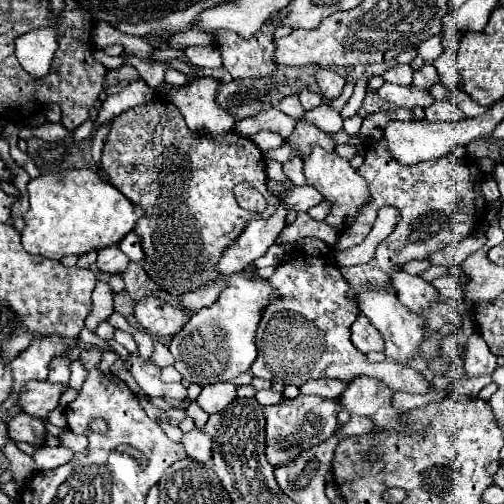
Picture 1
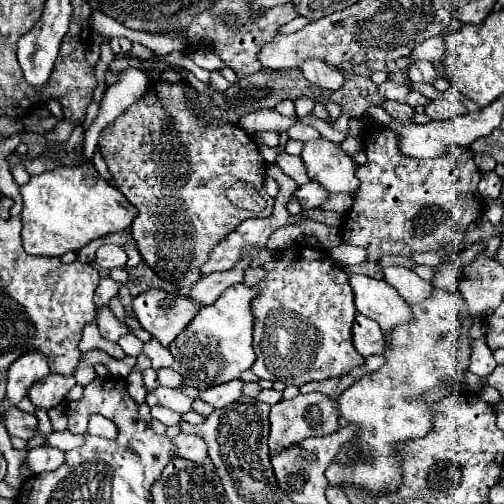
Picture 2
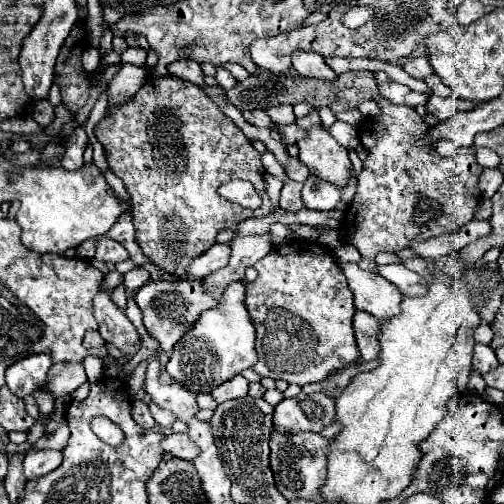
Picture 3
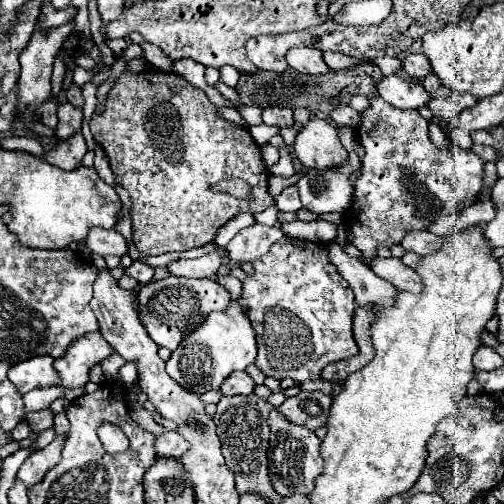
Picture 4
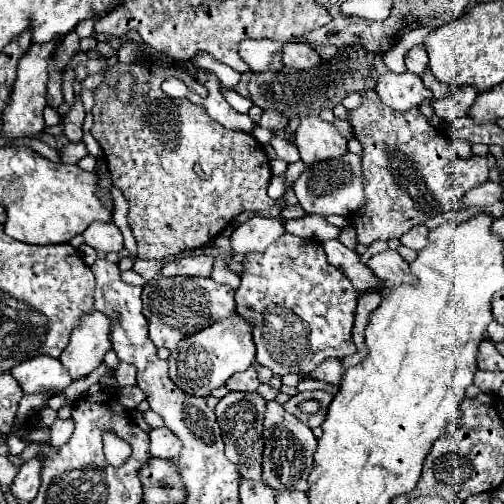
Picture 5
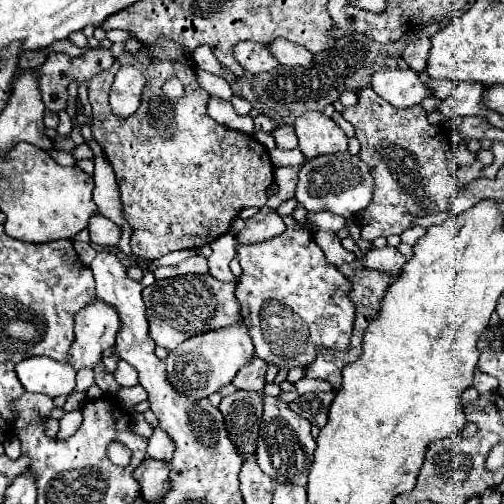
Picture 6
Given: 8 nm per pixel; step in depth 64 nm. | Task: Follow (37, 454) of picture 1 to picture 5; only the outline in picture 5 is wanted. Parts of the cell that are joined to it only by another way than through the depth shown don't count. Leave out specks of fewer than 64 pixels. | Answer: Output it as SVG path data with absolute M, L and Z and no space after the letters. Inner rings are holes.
M66 418L66 420L56 420L52 426L52 438L50 438L50 444L52 446L62 446L74 432L74 420L72 418ZM32 458L22 466L12 484L12 494L22 502L32 502L40 486L40 460Z

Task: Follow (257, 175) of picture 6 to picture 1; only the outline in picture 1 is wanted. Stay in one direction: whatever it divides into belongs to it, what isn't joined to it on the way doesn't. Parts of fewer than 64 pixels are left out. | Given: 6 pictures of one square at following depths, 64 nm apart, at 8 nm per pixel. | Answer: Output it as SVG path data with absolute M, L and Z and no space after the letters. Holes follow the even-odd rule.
M158 92L154 102L134 106L114 118L102 150L102 168L108 174L112 186L116 186L130 202L144 208L144 216L134 226L134 234L140 236L142 250L146 254L144 270L160 288L168 290L170 294L192 292L192 288L200 288L200 284L214 280L218 272L214 272L212 264L216 264L220 252L244 230L248 220L272 216L278 204L278 198L266 188L266 168L262 152L250 138L244 138L238 132L212 136L190 130L180 110ZM246 180L268 202L268 208L262 214L248 212L240 208L236 200L232 200L234 184Z

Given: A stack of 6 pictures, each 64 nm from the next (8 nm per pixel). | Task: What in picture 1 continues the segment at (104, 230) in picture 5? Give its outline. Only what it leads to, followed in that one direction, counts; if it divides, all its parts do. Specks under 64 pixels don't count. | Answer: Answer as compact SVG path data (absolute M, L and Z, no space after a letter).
M108 246L108 248L102 248L98 250L98 268L102 272L108 272L108 274L114 274L114 272L124 272L126 266L128 266L128 256L118 248L118 246Z

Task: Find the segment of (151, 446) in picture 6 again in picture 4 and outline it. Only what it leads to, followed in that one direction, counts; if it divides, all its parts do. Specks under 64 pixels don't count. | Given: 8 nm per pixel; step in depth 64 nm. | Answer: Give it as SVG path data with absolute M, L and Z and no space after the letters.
M166 430L160 436L156 436L154 446L158 456L170 456L170 458L180 458L188 450L188 442L174 430Z

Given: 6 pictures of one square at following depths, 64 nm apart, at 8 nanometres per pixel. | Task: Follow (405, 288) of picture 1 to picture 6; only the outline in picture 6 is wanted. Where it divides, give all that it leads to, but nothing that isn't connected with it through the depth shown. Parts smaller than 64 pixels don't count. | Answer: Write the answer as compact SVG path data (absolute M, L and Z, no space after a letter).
M384 246L384 248L370 248L362 262L366 268L374 268L374 270L398 276L402 272L406 258L396 248Z

